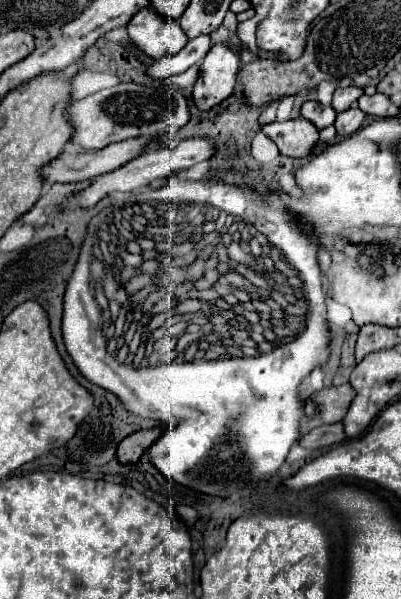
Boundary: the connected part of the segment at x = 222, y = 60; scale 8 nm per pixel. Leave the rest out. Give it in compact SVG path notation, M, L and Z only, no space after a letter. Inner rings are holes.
M224 44L210 48L200 64L200 76L192 90L192 100L198 110L210 110L234 92L238 72L238 56Z

